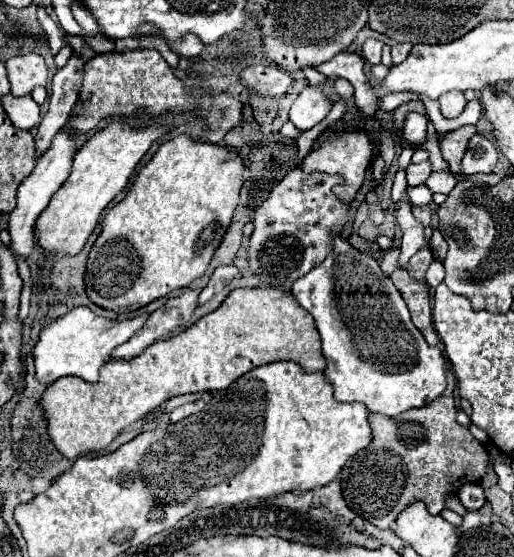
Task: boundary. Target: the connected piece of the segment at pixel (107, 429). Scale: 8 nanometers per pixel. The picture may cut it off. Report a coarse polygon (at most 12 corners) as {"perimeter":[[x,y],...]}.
{"perimeter":[[233,289],[183,333],[41,405],[67,459],[107,449],[171,397],[293,361],[323,371],[311,315]]}

